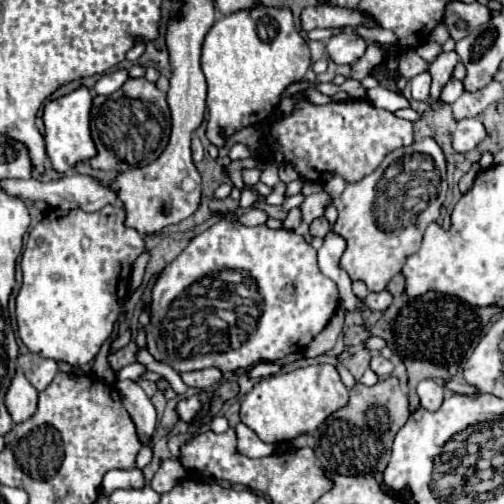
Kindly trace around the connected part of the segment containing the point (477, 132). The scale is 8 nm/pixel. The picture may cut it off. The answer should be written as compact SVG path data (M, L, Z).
M461 119L457 121L457 127L451 135L451 145L455 151L465 153L479 145L479 141L485 137L485 127L479 119Z

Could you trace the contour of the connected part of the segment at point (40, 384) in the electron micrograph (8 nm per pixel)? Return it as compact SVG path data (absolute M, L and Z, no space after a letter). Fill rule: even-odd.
M27 353L19 357L19 367L25 373L25 377L33 383L37 391L45 391L53 377L57 375L57 361L39 357L37 353Z

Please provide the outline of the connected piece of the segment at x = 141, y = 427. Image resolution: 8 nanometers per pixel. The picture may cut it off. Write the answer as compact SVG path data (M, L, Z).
M125 379L125 381L119 381L115 387L119 391L119 397L121 397L125 409L129 411L129 415L137 427L139 441L143 445L151 445L151 435L153 435L155 423L157 423L153 403L149 401L145 391L135 381Z

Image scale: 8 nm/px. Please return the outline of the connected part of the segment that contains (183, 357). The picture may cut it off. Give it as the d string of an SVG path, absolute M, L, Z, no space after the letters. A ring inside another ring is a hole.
M217 221L213 227L209 227L207 231L199 233L195 239L191 239L191 243L187 245L187 249L173 259L169 265L165 265L165 269L161 271L155 287L153 287L153 303L151 303L151 321L155 321L155 339L151 339L149 335L149 353L161 361L171 365L177 373L183 371L201 371L207 367L215 367L221 373L227 371L239 371L239 369L249 369L259 361L279 361L291 353L301 353L317 333L321 333L321 329L327 325L327 321L331 319L331 315L335 313L339 305L339 295L337 295L337 285L325 277L319 267L317 267L317 251L297 233L293 231L285 231L285 229L267 229L265 225L259 227L245 227L241 223L231 223L231 221ZM223 267L227 269L241 269L247 271L255 283L257 283L257 291L263 297L263 309L259 319L253 325L243 325L243 329L231 329L223 335L219 335L219 331L215 331L215 317L217 315L209 315L205 309L205 317L187 317L185 319L173 319L169 317L169 307L171 303L197 279L221 271Z

